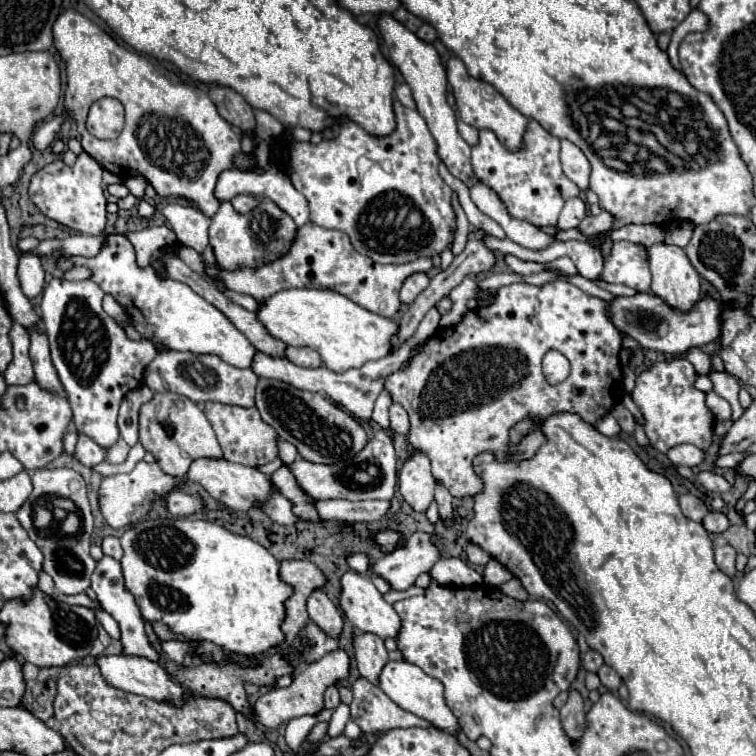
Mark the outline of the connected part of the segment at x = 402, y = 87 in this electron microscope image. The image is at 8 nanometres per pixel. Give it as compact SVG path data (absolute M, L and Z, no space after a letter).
M399 83L399 85L395 87L395 97L397 97L397 101L401 101L405 107L409 107L409 109L415 107L413 93L411 93L411 89L409 89L407 83Z

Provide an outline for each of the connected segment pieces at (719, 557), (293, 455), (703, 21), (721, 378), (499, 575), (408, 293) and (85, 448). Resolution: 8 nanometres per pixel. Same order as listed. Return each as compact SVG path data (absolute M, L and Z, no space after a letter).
M723 545L715 549L715 563L721 571L725 571L729 577L735 577L735 549L731 545Z
M277 439L277 449L279 449L279 459L287 465L291 465L295 459L297 459L297 449L289 443L289 441L283 441L283 439Z
M693 9L693 11L689 13L689 17L687 17L681 25L675 27L675 31L671 33L671 43L669 43L669 47L667 47L671 65L673 65L675 69L681 67L681 65L679 65L679 57L677 57L677 47L679 47L679 43L683 41L683 37L685 37L687 33L705 31L705 29L707 29L707 17L705 17L699 9Z
M711 371L709 379L713 381L713 391L731 403L733 407L731 421L737 421L737 417L743 415L743 407L739 403L739 389L741 389L739 381L725 371Z
M491 559L491 561L485 565L483 579L485 579L485 583L491 585L491 587L497 587L497 585L509 581L511 577L513 577L513 575L511 575L499 561L495 561L495 559Z
M415 273L415 275L407 277L401 287L401 303L405 303L405 305L413 303L417 299L417 295L427 289L427 285L429 285L429 277L425 273Z
M79 435L73 457L85 467L95 467L106 460L106 451L103 451L103 447L99 447L95 441L91 441L87 435Z

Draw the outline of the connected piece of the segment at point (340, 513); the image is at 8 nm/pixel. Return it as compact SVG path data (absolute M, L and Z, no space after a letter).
M317 501L317 511L323 521L351 521L351 523L371 523L379 521L387 515L391 503L389 501Z

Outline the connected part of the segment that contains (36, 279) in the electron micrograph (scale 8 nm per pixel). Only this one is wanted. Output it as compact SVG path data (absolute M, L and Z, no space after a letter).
M21 255L19 259L19 281L21 281L21 289L23 293L33 299L37 295L43 293L43 285L45 285L45 271L41 267L39 257L35 255Z

